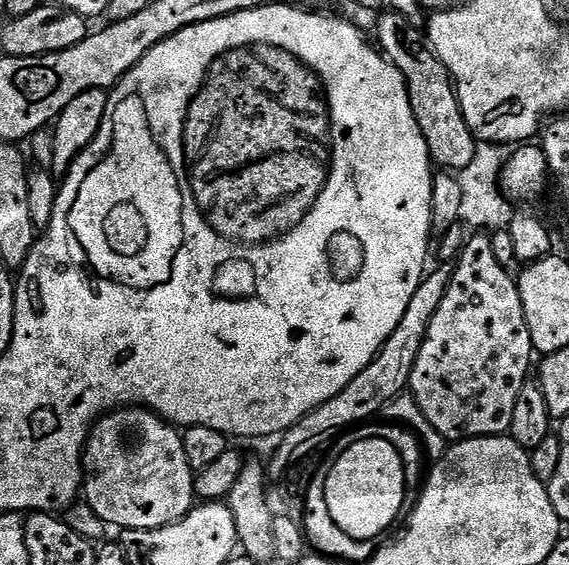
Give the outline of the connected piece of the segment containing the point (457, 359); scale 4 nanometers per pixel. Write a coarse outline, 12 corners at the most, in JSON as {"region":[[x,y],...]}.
{"region":[[468,236],[409,392],[451,443],[498,437],[533,350],[516,278]]}

